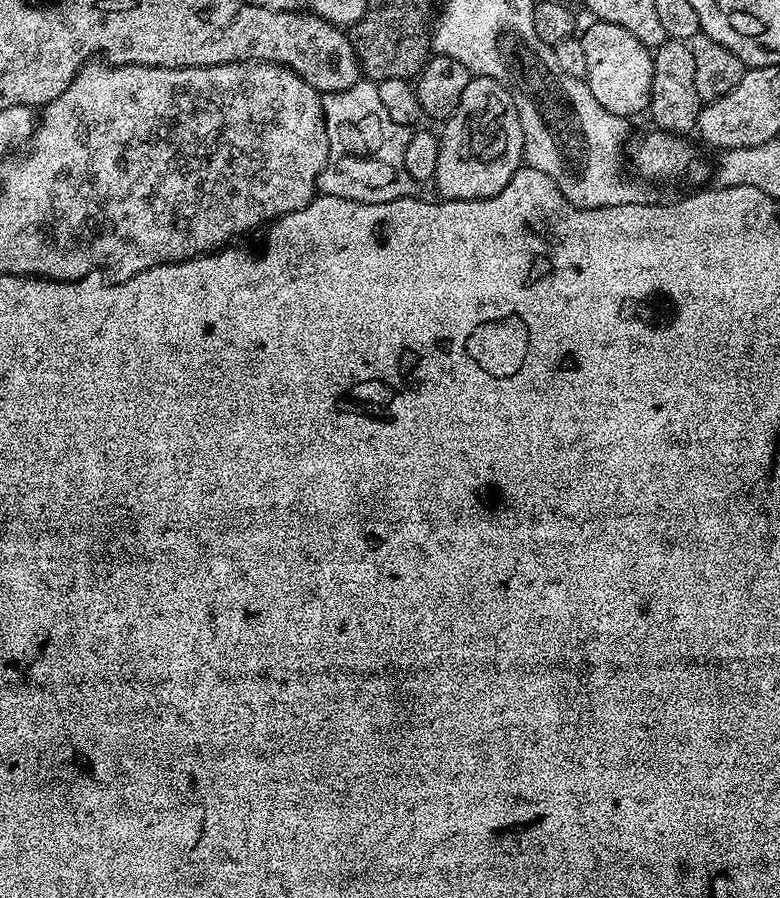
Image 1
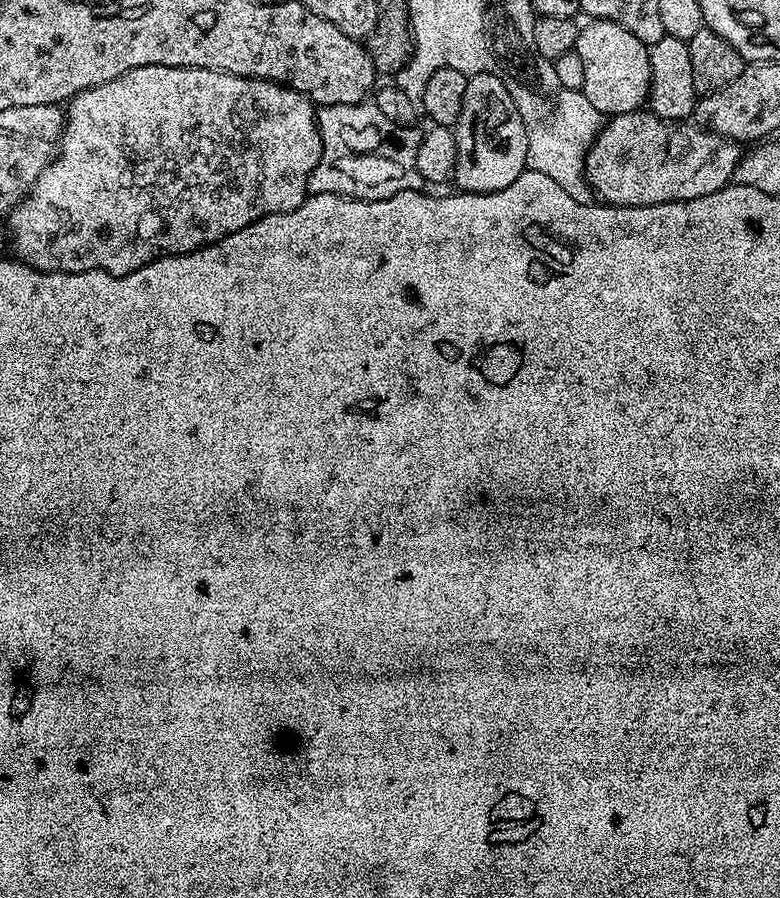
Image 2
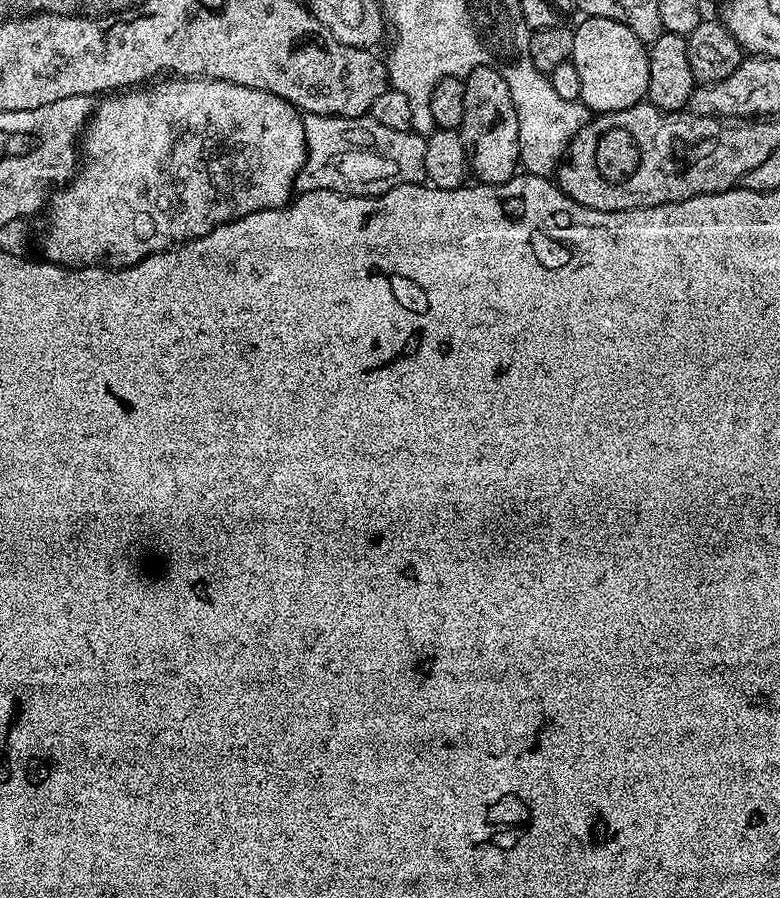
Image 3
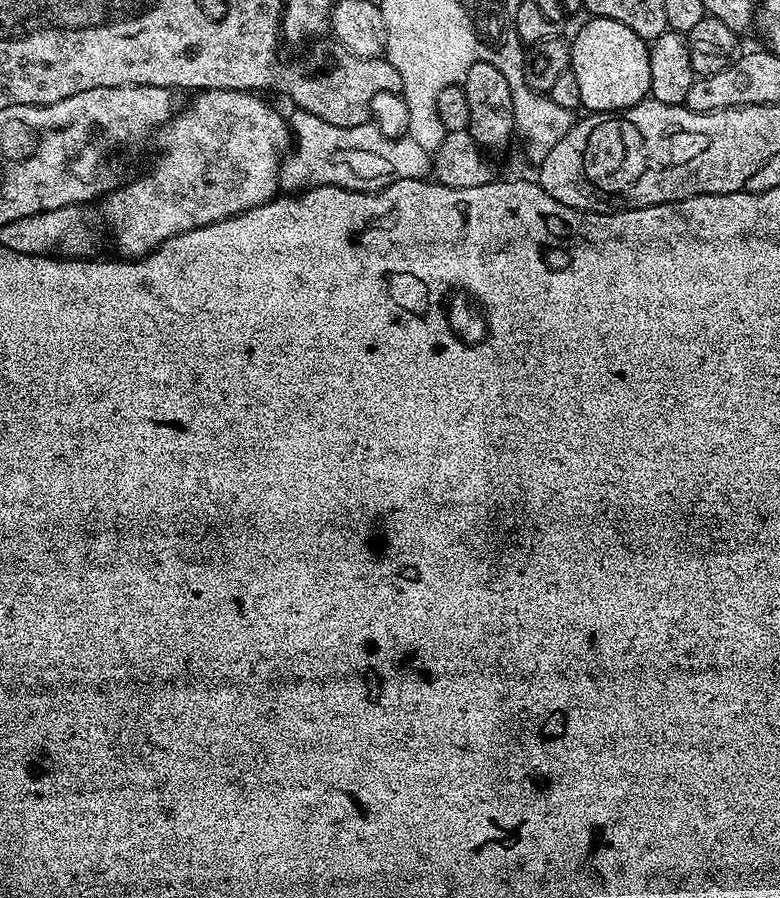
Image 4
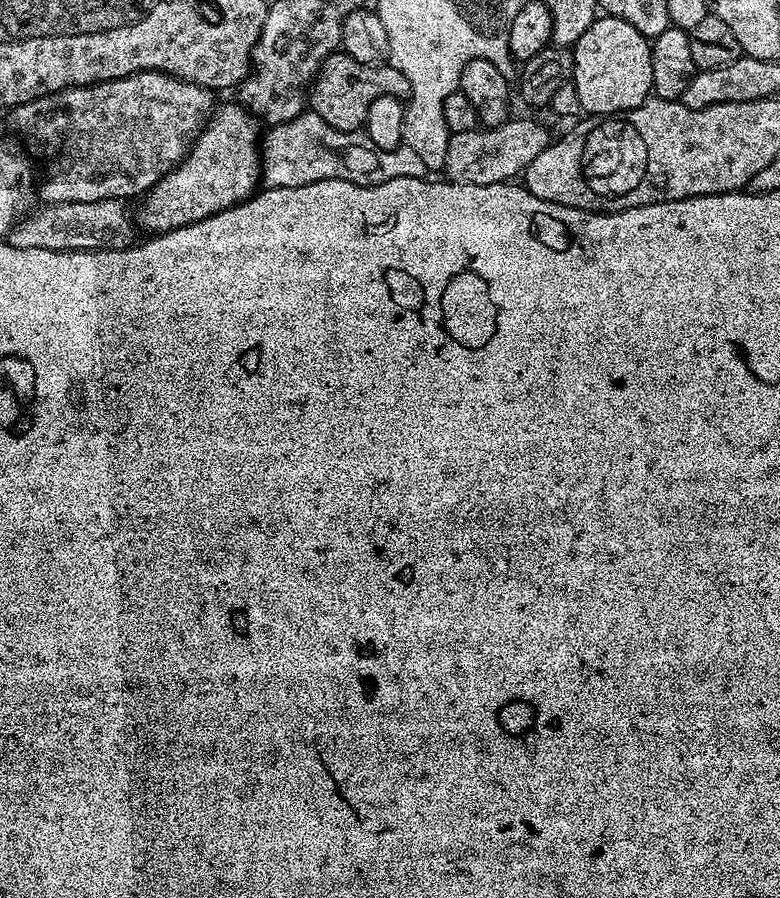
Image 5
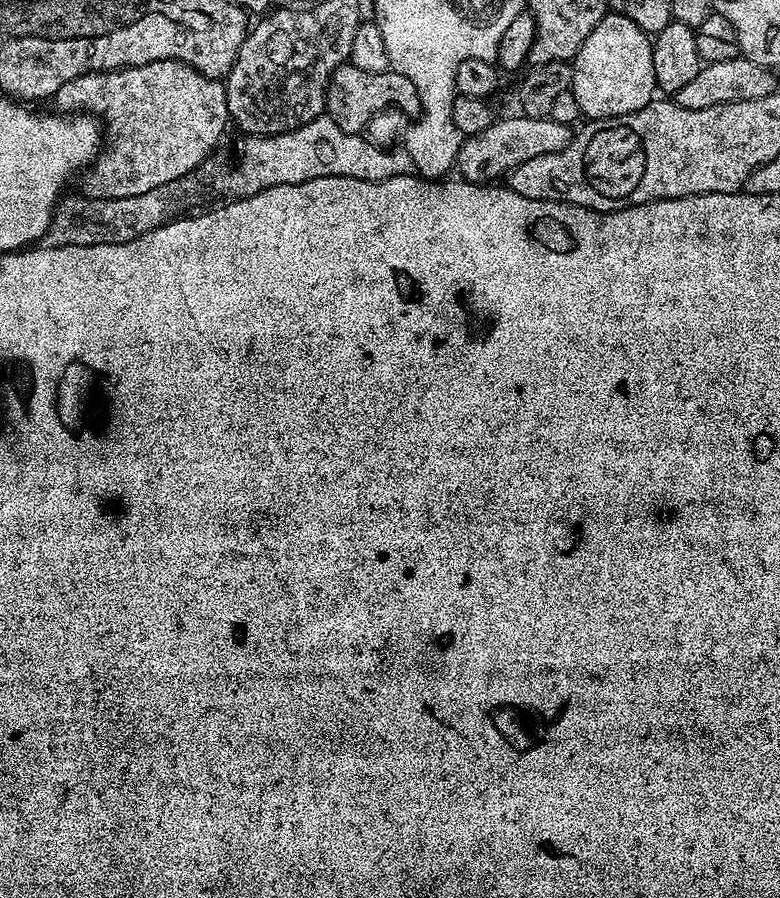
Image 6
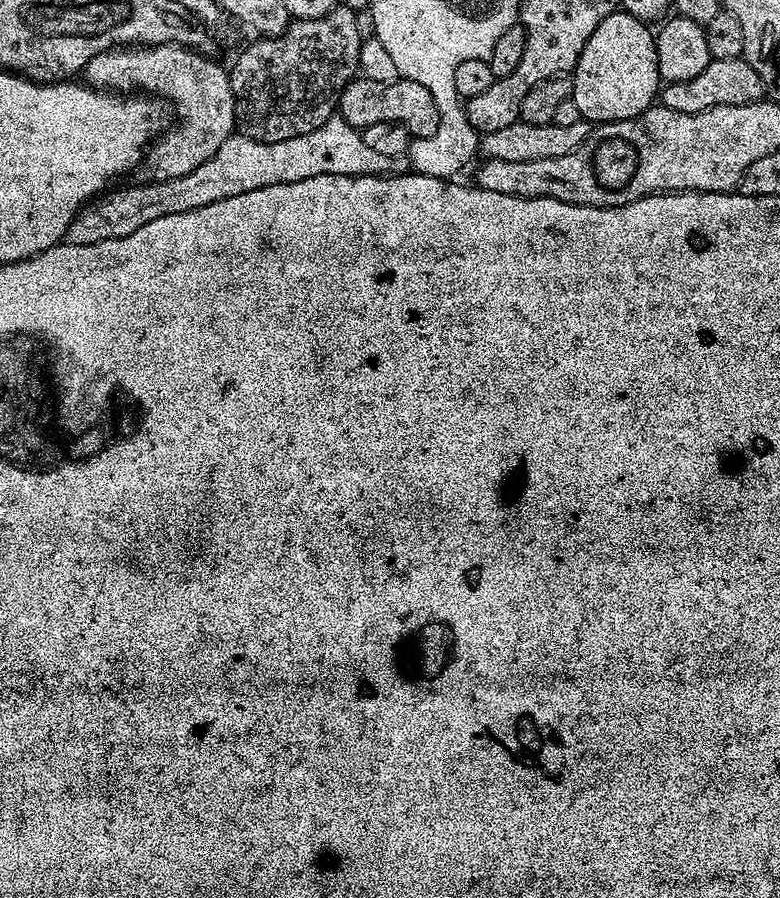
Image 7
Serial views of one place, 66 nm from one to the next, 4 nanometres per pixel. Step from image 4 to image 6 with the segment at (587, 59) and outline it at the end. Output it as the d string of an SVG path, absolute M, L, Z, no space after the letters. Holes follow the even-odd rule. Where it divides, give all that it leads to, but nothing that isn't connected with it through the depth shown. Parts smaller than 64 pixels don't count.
M604 16L602 22L598 22L598 26L590 30L590 38L582 42L571 66L570 91L574 98L578 98L581 117L588 120L605 120L618 118L622 114L634 114L652 103L658 92L649 33L625 16Z

